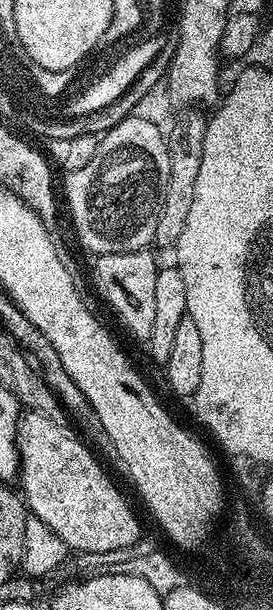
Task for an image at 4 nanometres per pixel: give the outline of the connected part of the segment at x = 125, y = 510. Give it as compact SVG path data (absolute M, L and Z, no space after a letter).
M34 411L24 412L19 419L18 447L17 481L23 484L21 496L30 516L45 523L71 551L103 553L140 544L134 511L71 427Z

